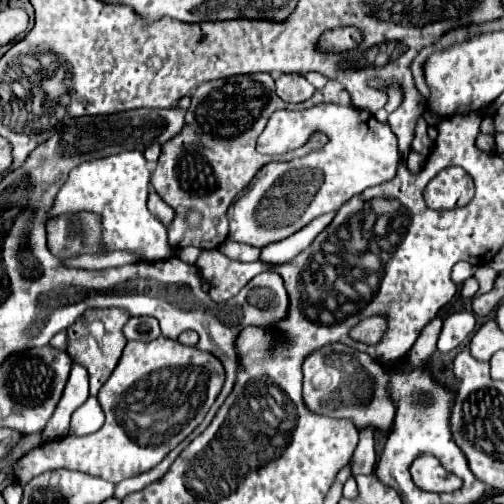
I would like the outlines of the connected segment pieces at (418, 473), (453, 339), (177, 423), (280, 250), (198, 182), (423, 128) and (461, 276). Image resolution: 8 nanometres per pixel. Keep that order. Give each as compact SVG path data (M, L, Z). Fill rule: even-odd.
M421 454L411 464L413 482L425 492L453 492L461 488L461 480L447 472L431 454Z
M455 312L451 314L445 322L443 322L443 328L441 328L441 334L439 334L439 342L437 342L437 348L441 352L449 352L453 348L457 348L475 328L475 316L471 312Z
M159 336L153 342L127 342L117 368L101 386L97 396L105 412L105 424L101 426L101 430L89 436L63 436L59 440L51 440L33 448L15 462L15 480L23 486L35 476L57 468L79 470L109 480L113 484L119 484L129 476L139 476L155 468L167 456L167 452L173 450L173 446L185 440L187 434L191 434L201 424L203 416L207 414L207 408L213 404L223 386L223 378L223 366L215 356L191 346L183 346L177 340Z
M327 212L325 216L319 216L317 220L313 220L313 224L307 224L301 232L297 232L297 236L289 236L289 240L279 240L277 244L269 244L265 248L261 248L259 260L267 262L267 264L285 264L291 258L295 258L301 250L305 250L319 232L325 230L325 226L333 220L335 212Z
M243 74L221 80L209 80L201 84L193 92L193 100L191 106L187 108L183 130L161 146L157 168L151 174L153 192L157 192L175 210L175 220L169 228L169 244L175 250L181 250L185 246L197 246L201 250L219 248L229 234L227 222L229 204L243 188L247 188L249 180L253 180L253 176L261 166L273 160L289 162L301 158L313 150L322 148L328 142L325 134L315 132L307 144L295 149L295 152L277 158L263 156L255 150L255 142L257 136L263 132L263 126L267 124L269 116L277 108L305 110L319 102L351 106L349 92L345 92L345 88L337 84L337 80L329 80L325 88L313 94L313 98L299 104L283 102L277 96L275 80L271 78L271 74ZM189 210L197 210L201 214L201 224L195 230L187 228Z
M419 118L417 128L415 128L415 140L413 140L413 150L419 152L421 156L427 156L431 152L433 140L427 136L427 122L425 118Z
M459 262L459 264L453 268L451 276L453 276L453 282L455 282L457 286L461 286L465 278L473 276L473 272L475 272L475 266L471 266L469 262Z

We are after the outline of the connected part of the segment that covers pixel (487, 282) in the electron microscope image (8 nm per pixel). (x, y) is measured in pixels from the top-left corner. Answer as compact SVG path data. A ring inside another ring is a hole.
M479 268L479 270L475 272L475 278L477 278L477 282L479 282L479 292L477 292L477 296L481 296L481 294L485 294L485 292L489 292L489 290L493 288L493 282L495 282L497 274L495 274L495 270L491 270L491 268Z

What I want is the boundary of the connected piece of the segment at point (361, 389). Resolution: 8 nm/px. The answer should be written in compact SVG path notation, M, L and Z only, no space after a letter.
M333 342L317 352L311 352L303 362L303 400L311 412L329 418L347 418L357 424L357 430L373 428L387 432L393 424L393 404L387 396L387 372L369 354L361 354L341 342Z

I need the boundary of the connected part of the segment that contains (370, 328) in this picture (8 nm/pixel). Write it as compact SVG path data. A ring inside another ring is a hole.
M373 316L373 318L365 318L361 320L353 330L351 330L351 336L359 342L365 342L365 344L377 344L381 340L385 332L385 318L381 316Z

